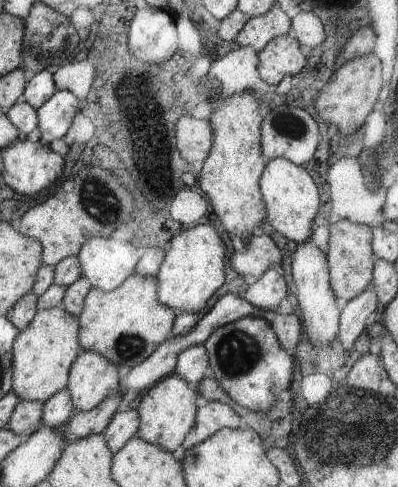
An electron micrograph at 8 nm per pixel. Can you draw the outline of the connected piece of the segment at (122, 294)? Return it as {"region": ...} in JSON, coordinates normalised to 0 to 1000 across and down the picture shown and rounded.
{"region":[[[372,509],[357,517],[352,546],[342,546],[342,567],[322,571],[286,600],[226,595],[211,616],[211,641],[201,645],[201,710],[216,723],[241,723],[296,752],[302,772],[322,772],[332,756],[372,743],[412,702],[432,694],[442,669],[442,645],[397,620],[397,563],[422,517],[402,509]]]}

